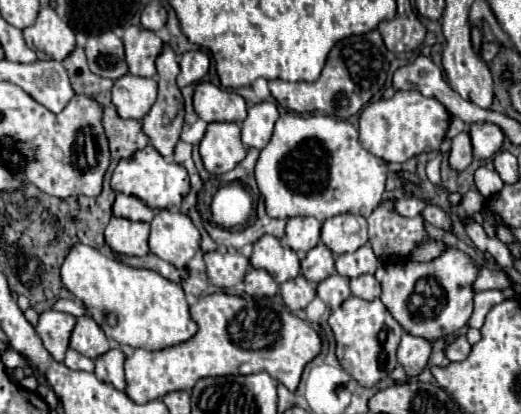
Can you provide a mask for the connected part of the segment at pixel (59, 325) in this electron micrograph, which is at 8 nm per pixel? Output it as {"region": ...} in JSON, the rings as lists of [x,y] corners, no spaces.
{"region":[[[48,309],[40,313],[36,333],[40,335],[44,347],[56,361],[64,361],[64,353],[68,349],[74,323],[76,319],[72,315],[60,313],[56,309]]]}

